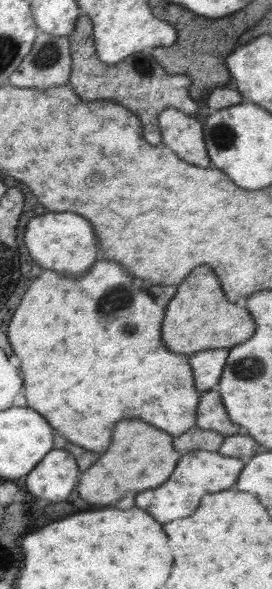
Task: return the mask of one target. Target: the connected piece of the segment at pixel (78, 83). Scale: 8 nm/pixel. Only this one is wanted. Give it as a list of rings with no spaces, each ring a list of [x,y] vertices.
[[[79,16],[74,32],[69,35],[72,47],[73,71],[69,77],[69,86],[82,101],[110,100],[132,110],[144,123],[144,139],[152,145],[162,144],[161,129],[158,117],[164,109],[174,108],[194,115],[198,105],[189,93],[193,85],[192,77],[182,74],[166,73],[153,57],[153,48],[146,48],[131,57],[126,57],[121,64],[107,65],[100,62],[96,55],[95,39],[93,38],[93,21],[91,17]]]

